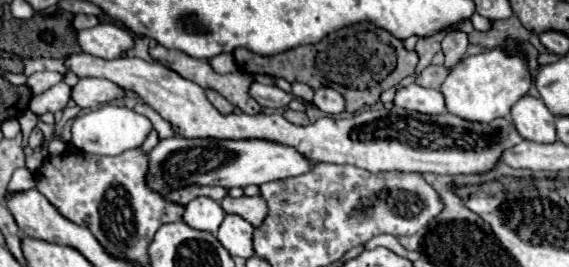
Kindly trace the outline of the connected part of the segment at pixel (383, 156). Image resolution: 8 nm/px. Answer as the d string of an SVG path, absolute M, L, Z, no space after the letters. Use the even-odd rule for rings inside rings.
M70 54L64 58L64 64L70 72L74 72L78 78L106 78L110 82L114 82L116 86L120 86L122 90L132 90L136 92L150 108L154 108L166 122L170 122L174 134L184 136L184 138L222 138L222 140L272 140L284 146L292 146L296 148L308 162L318 164L318 162L332 162L332 164L352 164L358 168L364 168L368 172L386 172L386 170L400 170L400 172L436 172L436 174L480 174L484 170L494 168L496 164L500 164L500 152L504 152L506 148L518 144L522 140L522 136L516 132L514 124L506 118L498 118L490 124L476 124L476 122L468 122L462 120L454 114L438 114L438 116L428 116L428 114L420 114L420 112L410 112L404 108L396 108L394 110L364 110L360 116L350 116L350 118L332 118L332 116L324 116L320 120L316 120L314 124L308 126L296 126L292 122L288 122L282 114L220 114L206 98L204 90L194 84L192 80L182 78L180 74L176 74L174 70L170 70L164 64L150 64L144 62L140 58L130 58L130 56L120 56L114 60L102 60L102 58L94 58L90 54Z

